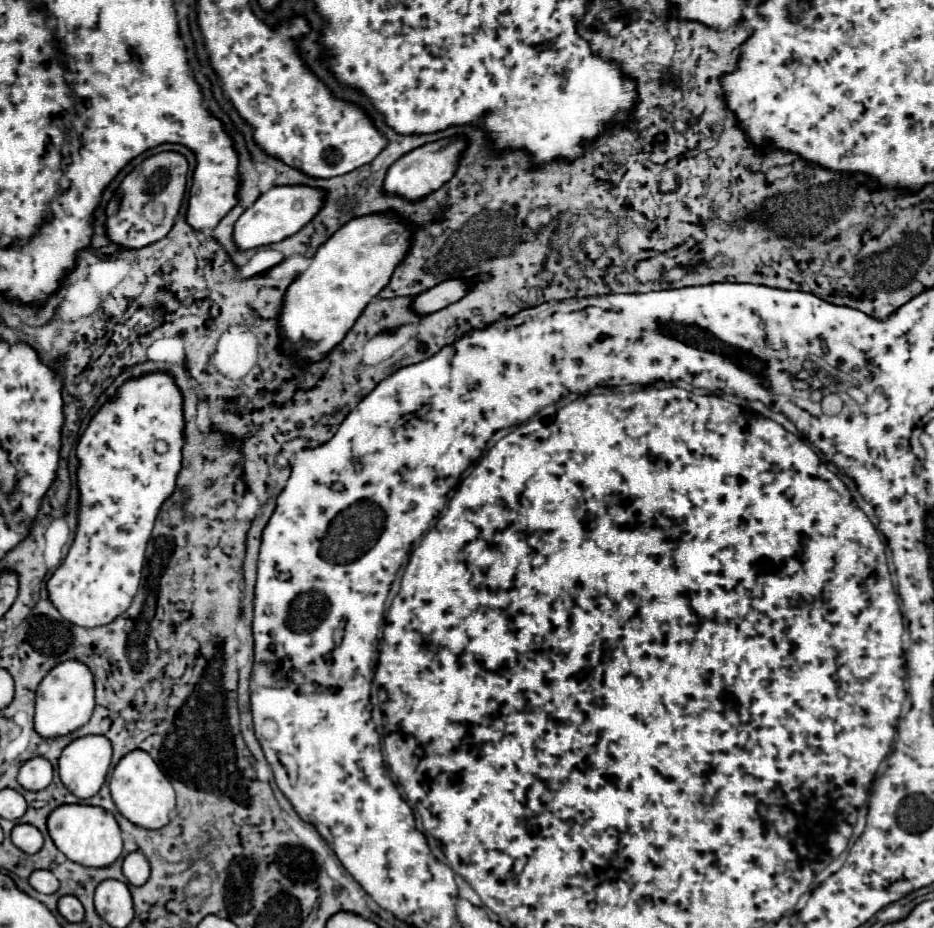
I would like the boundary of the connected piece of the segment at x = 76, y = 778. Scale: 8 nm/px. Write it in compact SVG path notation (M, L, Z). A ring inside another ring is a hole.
M90 734L72 740L60 756L58 774L64 786L78 798L98 794L106 782L112 760L112 744L106 736Z

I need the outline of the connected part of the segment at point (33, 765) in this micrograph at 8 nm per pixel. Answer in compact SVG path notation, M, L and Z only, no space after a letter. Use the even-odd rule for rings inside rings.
M42 756L30 758L28 762L22 764L18 782L22 784L22 788L32 790L32 792L46 788L52 782L52 764Z

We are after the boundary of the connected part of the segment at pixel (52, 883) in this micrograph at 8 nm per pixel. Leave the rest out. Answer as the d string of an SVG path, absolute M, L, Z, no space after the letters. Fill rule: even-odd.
M38 870L38 872L32 872L30 878L28 878L30 886L42 894L52 894L58 890L58 878L52 874L52 872L46 872L46 870Z

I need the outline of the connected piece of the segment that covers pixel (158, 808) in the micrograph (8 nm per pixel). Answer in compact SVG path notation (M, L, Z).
M132 750L128 752L114 768L110 778L110 792L112 800L130 822L142 826L142 828L162 828L170 820L170 812L176 806L174 788L164 776L164 772L158 768L158 764L152 760L148 752Z

